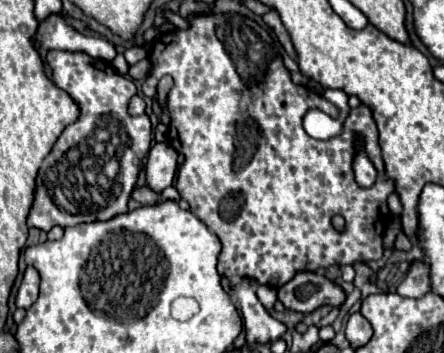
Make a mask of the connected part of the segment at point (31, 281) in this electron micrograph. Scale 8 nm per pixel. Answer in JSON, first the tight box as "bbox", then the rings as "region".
{"bbox":[16,266,40,310],"region":[[[28,266],[24,272],[24,280],[18,290],[18,296],[16,296],[16,306],[28,310],[38,298],[38,286],[40,286],[40,274],[32,266]]]}

